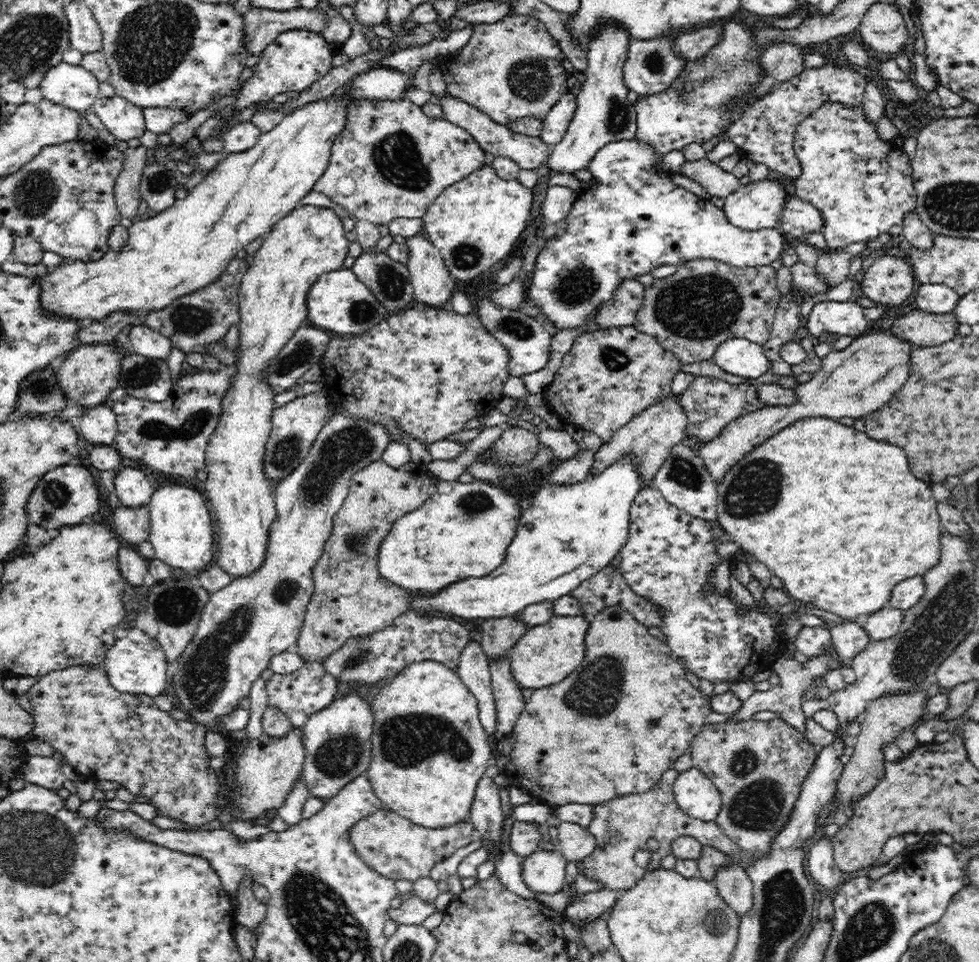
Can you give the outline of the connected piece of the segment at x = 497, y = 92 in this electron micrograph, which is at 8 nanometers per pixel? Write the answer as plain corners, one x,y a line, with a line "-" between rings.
508,15
495,23
471,25
470,40
454,56
446,56
443,79
448,94
509,125
527,116
543,119
572,90
578,71
536,17

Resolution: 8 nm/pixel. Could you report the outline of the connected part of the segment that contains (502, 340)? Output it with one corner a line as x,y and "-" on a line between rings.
482,298
478,302
475,314
479,322
504,348
510,353
510,362
507,365
507,372
510,377
520,378
528,374
541,371
550,360
550,340
553,332
542,326
538,321
520,309
504,309
496,304
495,298
489,300

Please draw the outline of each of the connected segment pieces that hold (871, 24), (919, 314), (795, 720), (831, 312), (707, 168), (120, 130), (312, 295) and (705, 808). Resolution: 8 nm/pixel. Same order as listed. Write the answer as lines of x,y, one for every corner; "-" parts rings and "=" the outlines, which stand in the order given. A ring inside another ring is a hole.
896,2
872,4
857,30
862,44
876,52
898,53
908,45
909,32
=
914,309
903,317
898,317
890,327
903,341
918,347
939,345
952,340
957,335
960,321
954,313
932,314
=
828,645
825,655
820,657
808,657
803,664
796,659
788,659
780,656
778,660
774,660
771,664
770,672
776,672
780,678
780,684
772,685
771,689
766,691
758,691
748,697
743,702
742,707
736,712
736,718
728,720
728,722
744,722
744,720
752,720
753,715
758,712
774,712
780,714
780,717
799,732
806,734
806,720
808,718
802,711
801,703
805,700
804,696
811,696
815,689
816,678
823,677
828,670
840,669
840,656
836,653
834,645
=
820,302
809,312
807,333
815,341
822,334
861,335
868,331
868,319
856,302
=
707,158
696,161
686,161
679,174
687,176
706,188
711,196
725,198
740,188
740,180
736,175
720,168
=
121,96
99,98
93,108
94,114
118,140
140,138
146,132
143,109
=
350,269
322,274
310,288
307,297
308,319
314,327
340,335
359,335
378,326
390,311
377,300
366,284
=
690,767
680,773
673,793
688,816
704,822
714,821
722,808
721,792
699,768

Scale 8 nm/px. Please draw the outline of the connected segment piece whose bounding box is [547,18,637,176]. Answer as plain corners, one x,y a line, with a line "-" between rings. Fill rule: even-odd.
599,21
592,29
591,39
587,45
587,69
585,70
586,80
581,85
581,90
575,96
577,107
574,116
570,121
567,133
562,137
558,144
550,147
548,156
548,167
552,172
568,172
574,176
576,170
584,170
591,158
598,152
599,148
608,144
610,141
633,140
635,135
636,109
634,104
628,100
628,87
623,77
623,66
628,56
631,35
629,30
618,21

